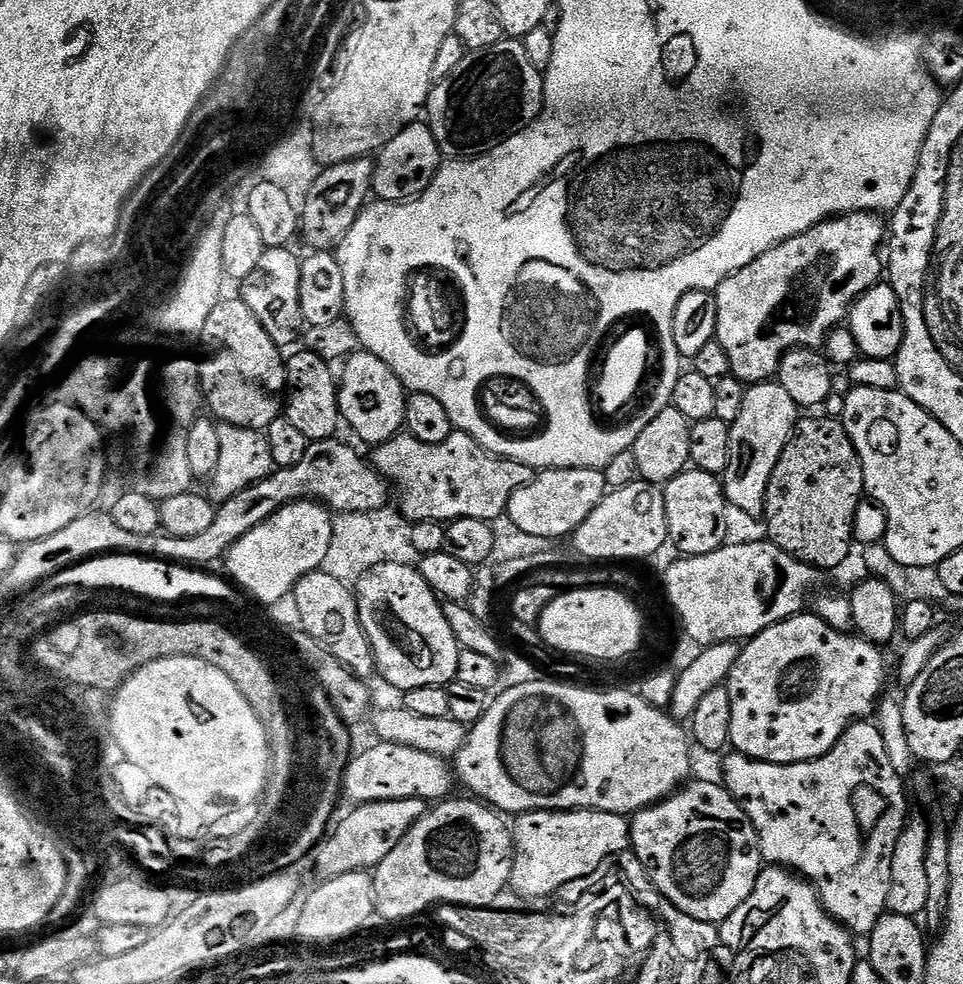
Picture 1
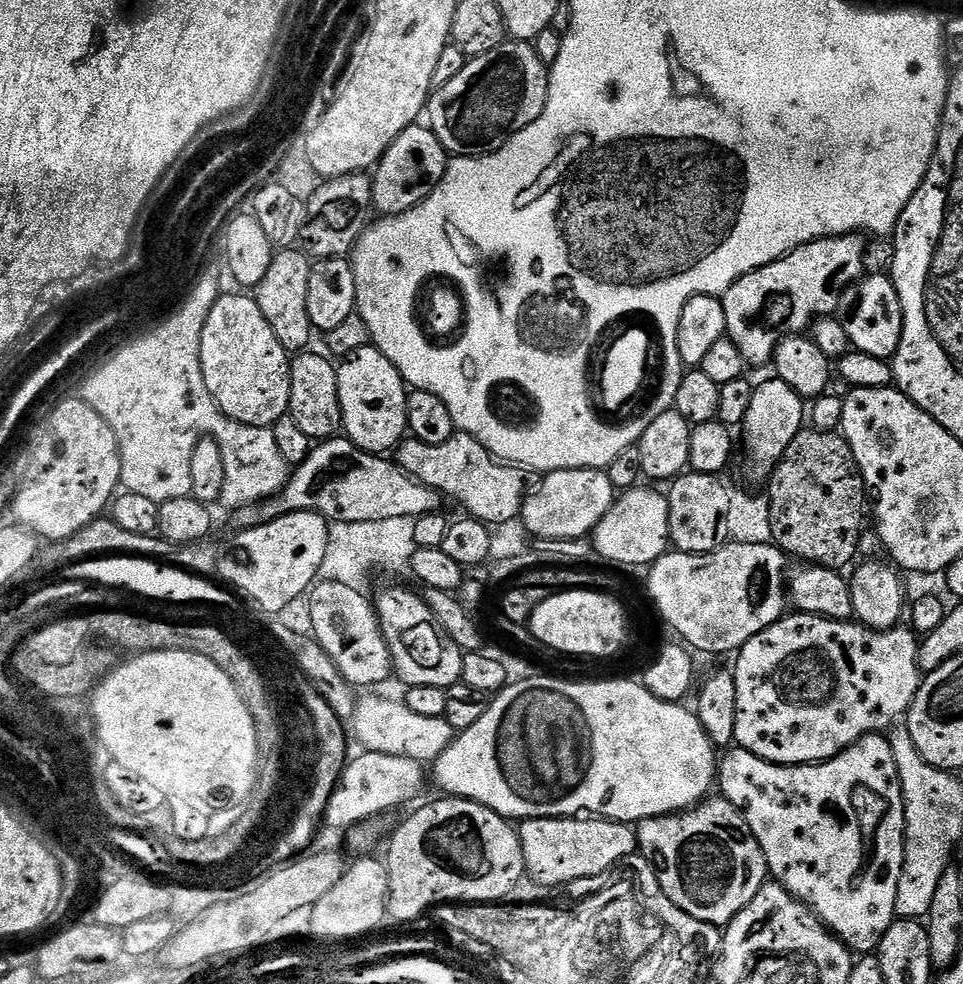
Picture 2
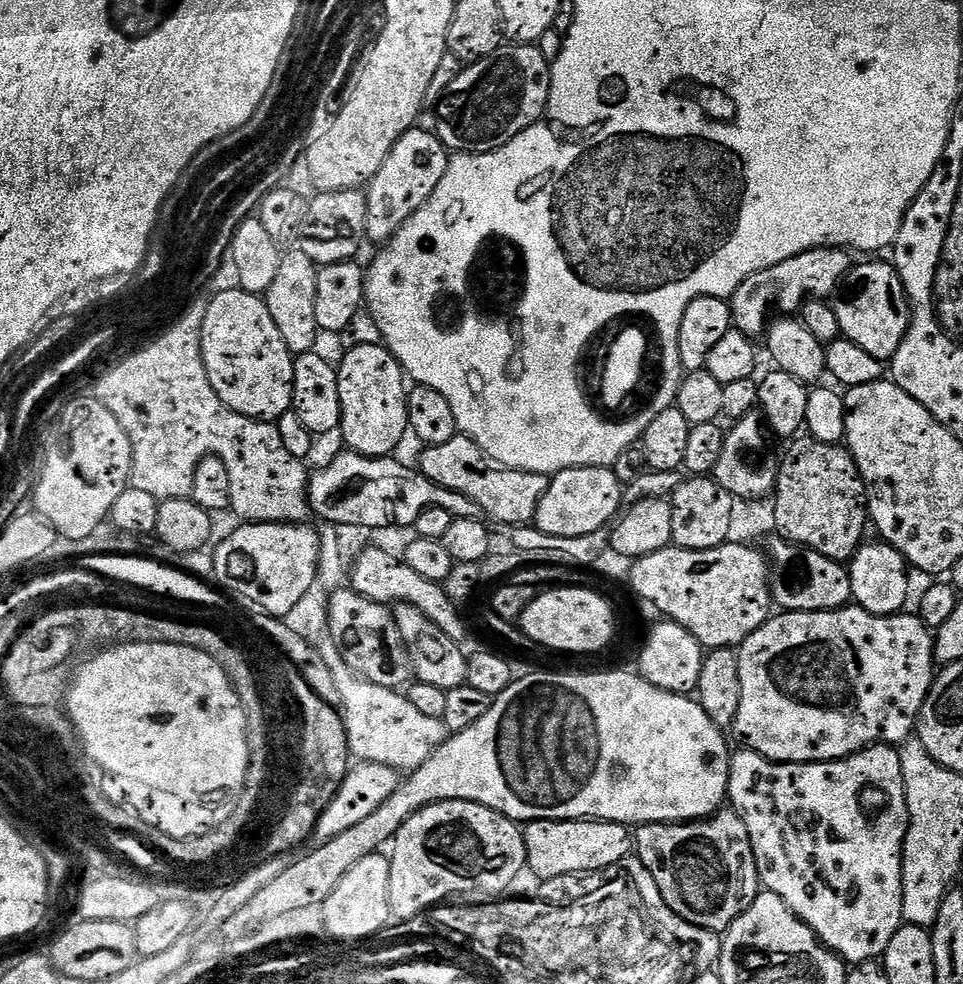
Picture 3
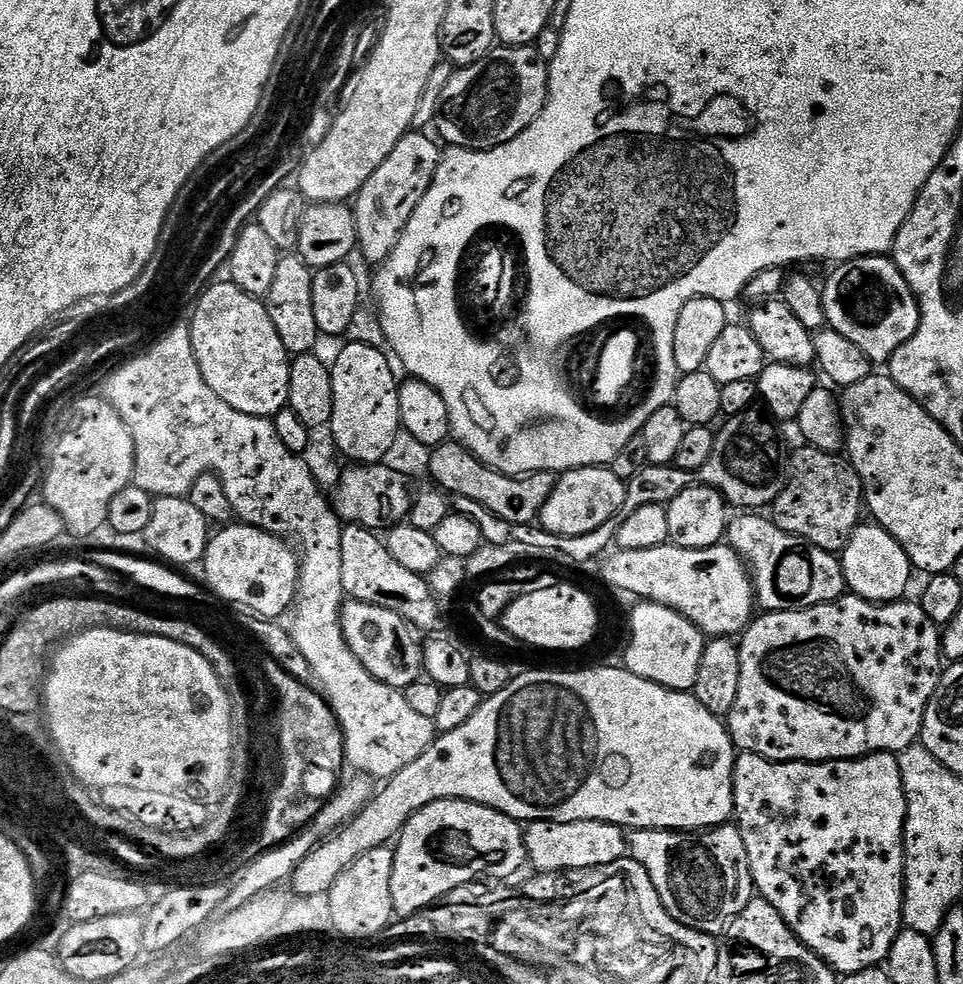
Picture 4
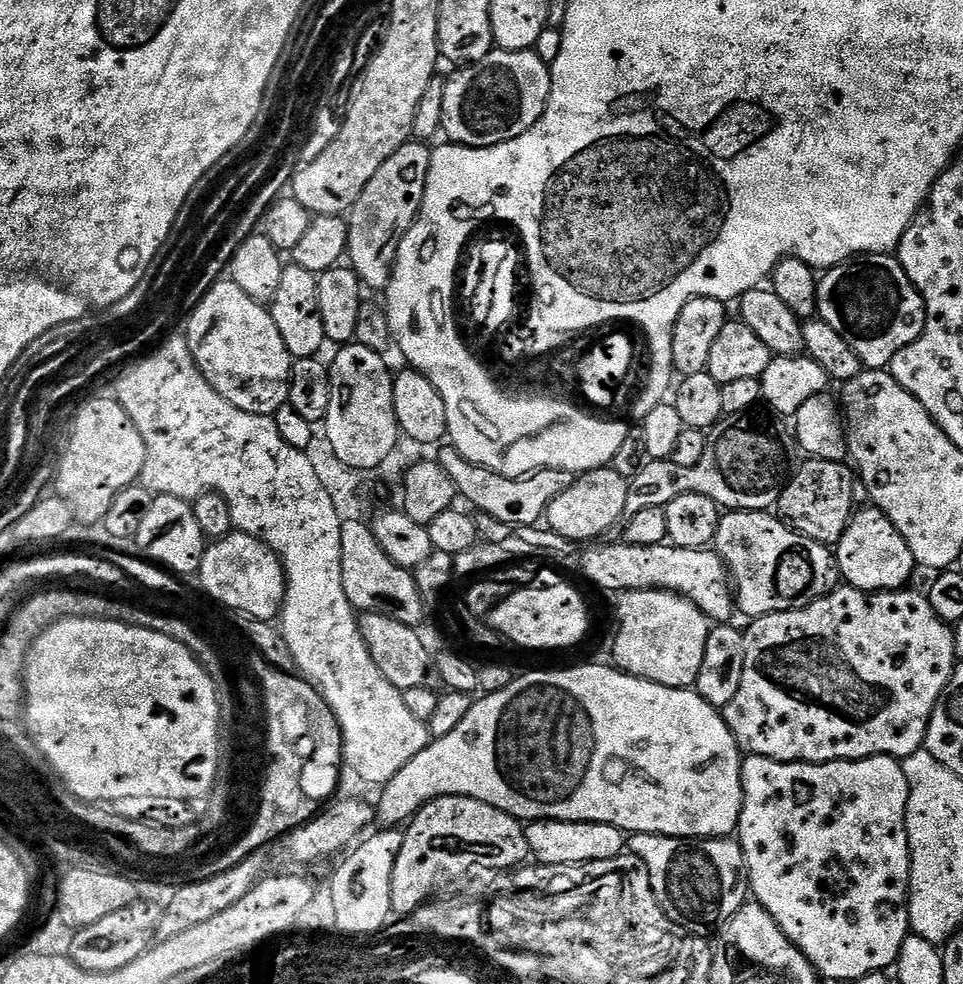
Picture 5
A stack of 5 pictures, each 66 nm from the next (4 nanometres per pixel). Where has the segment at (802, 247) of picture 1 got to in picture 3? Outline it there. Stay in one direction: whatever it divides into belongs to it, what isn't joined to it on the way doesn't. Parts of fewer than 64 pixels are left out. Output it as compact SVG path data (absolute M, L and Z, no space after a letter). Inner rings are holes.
M811 248L809 252L798 254L778 266L770 266L746 278L746 282L742 282L742 286L738 286L738 290L730 298L734 327L748 337L763 337L769 323L768 307L771 304L781 308L784 311L781 313L796 314L809 298L831 297L848 273L848 256L849 253L842 248Z

